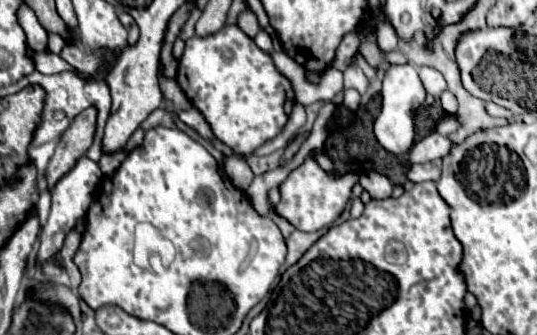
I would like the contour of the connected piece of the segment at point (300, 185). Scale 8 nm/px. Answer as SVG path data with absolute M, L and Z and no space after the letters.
M313 149L305 157L305 161L297 169L293 169L287 175L287 179L279 185L281 201L279 201L279 205L275 205L275 211L279 217L287 219L299 231L319 231L319 229L331 225L345 209L345 205L351 197L351 187L357 181L353 175L345 175L339 179L339 177L323 171L315 159L315 153L321 153L321 149Z

